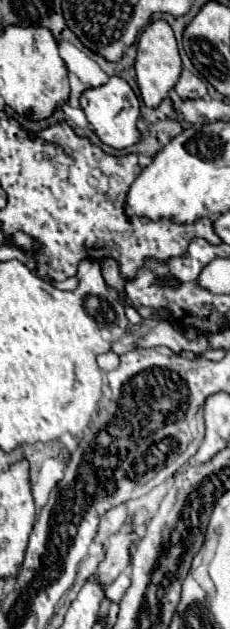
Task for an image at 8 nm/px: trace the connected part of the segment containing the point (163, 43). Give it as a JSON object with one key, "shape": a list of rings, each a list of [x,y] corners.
{"shape":[[[163,19],[151,21],[145,27],[145,31],[139,35],[137,59],[135,59],[133,69],[137,75],[137,85],[139,85],[143,103],[147,107],[157,107],[161,103],[161,99],[165,99],[169,95],[169,89],[177,83],[179,73],[181,73],[181,57],[179,57],[177,41],[175,41],[173,29],[169,27],[167,21],[163,21]]]}

